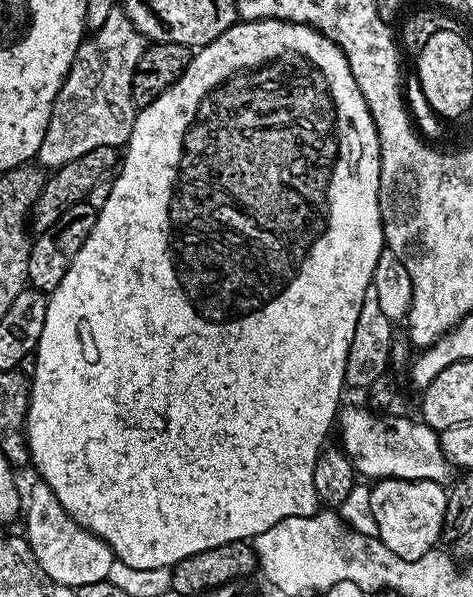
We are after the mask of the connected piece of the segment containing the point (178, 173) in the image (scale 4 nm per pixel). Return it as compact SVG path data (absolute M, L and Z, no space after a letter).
M239 20L239 21L238 21L238 22L237 22L237 23L235 23L235 25L233 25L233 26L232 26L232 27L228 27L228 31L224 31L224 32L223 32L223 33L221 33L221 34L220 34L220 36L218 36L218 37L217 37L217 38L216 38L216 39L212 39L212 40L211 40L211 41L209 41L209 42L208 42L208 44L207 44L207 45L203 45L203 46L201 46L201 48L199 48L199 49L198 49L198 50L197 50L197 52L195 52L195 53L194 53L194 54L193 54L193 56L191 56L191 58L190 58L190 62L189 62L189 63L188 63L188 67L187 67L187 68L186 68L186 69L185 69L185 71L184 71L184 72L183 72L183 73L182 73L182 74L181 74L181 75L180 75L180 79L176 79L176 80L175 80L175 81L174 81L174 84L173 84L173 85L169 85L169 87L168 87L168 88L166 88L166 89L165 89L165 90L164 90L164 91L163 91L163 92L162 92L162 94L161 94L161 95L159 95L159 97L157 97L157 98L156 98L156 100L154 100L154 101L153 101L153 102L152 102L152 104L151 104L151 105L144 105L144 106L141 106L141 108L139 108L139 109L138 109L138 110L137 110L137 113L136 113L136 116L135 116L135 119L134 119L134 126L133 126L133 127L132 127L132 135L131 135L131 136L130 136L130 139L129 139L129 141L127 141L127 142L126 142L126 144L125 144L125 146L124 146L124 156L123 156L123 157L122 157L122 158L121 158L121 161L120 161L120 172L119 172L119 173L118 173L118 174L117 174L117 176L115 176L115 177L114 177L114 178L113 178L113 182L114 182L114 186L113 186L113 187L112 187L112 191L111 191L111 192L110 192L110 194L109 194L109 195L108 195L108 199L107 199L107 200L106 200L106 202L105 202L105 203L104 203L104 207L103 207L103 208L102 208L102 209L99 209L99 210L98 210L98 218L97 218L97 219L96 219L96 227L92 227L92 231L91 231L91 232L90 232L90 238L89 238L89 239L87 239L87 240L86 240L86 242L85 242L85 243L84 243L84 247L80 247L80 251L79 251L79 252L78 252L78 254L76 254L76 255L75 255L75 257L74 257L74 258L73 258L73 259L72 259L72 263L71 263L71 264L70 264L70 269L69 269L69 271L68 271L68 272L67 272L67 273L66 273L66 274L65 274L65 275L64 275L64 279L60 279L60 287L56 287L56 288L55 288L55 289L54 289L54 291L53 291L53 293L51 293L51 294L49 294L49 297L48 297L48 315L47 315L47 316L46 316L46 318L45 318L45 319L44 319L44 331L40 331L40 339L39 339L39 340L38 340L38 348L37 348L37 350L36 350L36 358L37 358L37 357L38 357L38 362L36 362L36 363L35 363L35 365L34 365L34 369L33 369L33 368L32 368L32 380L31 380L31 383L30 383L30 410L29 410L29 411L28 411L28 415L27 415L27 416L26 416L26 439L27 439L27 442L28 442L28 444L29 444L29 446L30 446L30 459L31 459L31 462L32 462L32 469L35 469L35 471L36 471L36 472L38 472L38 474L37 474L37 476L38 476L38 477L39 477L39 478L40 478L40 480L42 480L42 481L43 481L43 482L44 482L44 483L48 483L48 487L52 487L52 491L53 491L53 492L54 492L54 494L55 494L55 495L56 495L56 499L60 499L60 507L64 507L64 511L68 511L68 515L69 515L69 516L70 516L70 517L71 517L71 519L73 519L73 520L74 520L74 521L75 521L75 522L76 522L76 523L80 523L80 524L81 524L81 525L83 525L83 527L85 527L85 529L86 529L86 530L87 530L87 531L88 531L88 532L89 532L89 533L95 533L95 535L97 535L97 537L99 537L99 538L100 538L100 539L104 539L104 543L108 543L108 547L112 547L112 551L113 551L113 552L114 552L114 556L115 556L115 558L118 558L118 559L120 559L120 560L122 560L122 561L123 561L123 562L124 562L124 563L126 563L126 564L127 564L127 565L129 565L129 567L134 567L134 568L144 568L144 569L146 569L146 568L166 568L166 569L169 569L169 568L170 568L170 566L171 566L171 565L175 565L175 564L176 564L176 563L180 563L180 559L188 559L188 555L196 555L196 551L208 551L208 547L220 547L220 546L221 546L221 545L223 545L223 544L224 544L224 543L232 543L232 542L233 542L233 541L250 541L250 540L251 540L251 539L253 539L253 538L256 538L256 537L257 537L257 536L258 536L258 535L260 535L260 533L261 533L261 532L264 532L264 531L266 531L266 530L267 530L267 529L268 529L268 528L270 528L270 527L273 527L273 526L275 526L275 525L276 525L276 523L280 523L280 521L281 521L281 520L282 520L282 519L288 519L288 517L289 517L289 516L312 516L312 515L314 515L314 514L315 514L315 513L317 513L317 512L318 512L318 511L319 511L319 509L320 509L320 502L319 502L319 499L318 499L318 496L317 496L317 495L316 495L316 483L315 483L315 482L314 482L314 472L315 472L315 471L316 471L316 463L317 463L317 462L318 462L318 455L319 455L319 452L320 452L320 450L321 450L321 449L322 449L322 448L323 448L323 446L325 446L325 445L326 445L326 444L327 444L327 441L326 441L326 436L328 436L328 435L329 435L329 433L330 433L330 436L331 436L331 433L332 433L332 430L333 430L333 429L334 429L334 428L335 428L335 425L336 425L336 418L337 418L337 416L338 416L338 414L339 414L339 412L340 412L340 406L341 406L341 405L342 405L342 404L343 404L343 402L342 402L342 403L341 403L341 401L342 401L342 389L343 389L343 390L344 390L344 386L345 386L345 385L346 385L346 364L347 364L347 363L348 363L348 347L349 347L349 346L350 346L350 344L351 344L351 343L352 343L352 335L356 335L356 319L360 319L360 307L361 307L361 306L362 306L362 304L363 304L363 303L364 303L364 299L365 299L365 298L366 298L366 295L367 295L367 293L369 293L369 292L371 292L371 289L372 289L372 286L371 286L371 284L370 284L370 280L371 280L371 279L372 279L372 271L376 271L376 259L380 259L380 255L381 255L381 254L382 254L382 250L383 250L383 248L384 248L384 242L383 242L383 239L382 239L382 220L381 220L381 219L380 219L380 203L379 203L379 202L378 202L378 192L379 192L379 191L380 191L380 143L379 143L379 142L378 142L378 132L377 132L377 131L376 131L376 127L375 127L375 126L374 126L374 120L373 120L373 119L372 119L372 115L371 115L371 114L370 114L370 112L369 112L369 111L368 111L368 103L364 103L364 95L363 95L363 94L362 94L362 92L361 92L361 91L360 91L360 87L359 87L359 86L358 86L358 84L357 84L357 83L356 83L356 79L355 79L355 78L354 78L354 76L353 76L353 75L352 75L352 71L351 71L351 70L350 70L350 68L349 68L349 67L348 67L348 59L347 59L347 58L346 58L346 57L345 57L345 55L343 55L343 53L342 53L342 52L341 52L341 51L340 51L340 47L339 47L339 46L338 46L338 45L337 45L337 44L336 44L336 43L332 43L332 42L331 42L331 41L330 41L330 40L328 40L328 38L326 38L326 37L325 37L325 36L324 36L324 34L323 34L323 33L320 33L320 32L318 32L318 30L317 30L317 29L313 29L313 27L311 27L311 25L302 25L302 24L300 24L300 22L298 22L298 21L272 21L272 20L269 20L269 21L243 21L243 20Z

